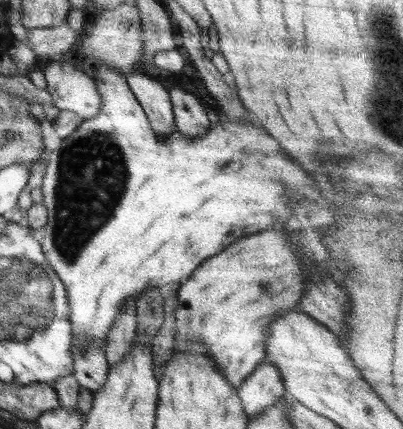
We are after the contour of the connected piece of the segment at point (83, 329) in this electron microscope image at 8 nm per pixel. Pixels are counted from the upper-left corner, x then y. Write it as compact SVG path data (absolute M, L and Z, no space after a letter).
M93 61L92 65L96 69L94 78L96 88L101 94L100 112L91 119L84 119L83 123L69 137L63 139L59 149L49 152L49 163L47 163L47 172L41 188L44 195L42 204L47 209L48 217L48 222L43 227L45 235L43 235L41 245L54 273L68 293L70 324L72 325L72 353L79 346L96 345L104 349L109 328L115 321L116 315L121 311L121 304L129 297L137 297L142 291L145 291L145 288L159 289L171 282L182 283L205 260L231 246L238 238L247 237L266 229L276 229L279 225L292 222L291 204L295 199L307 199L307 201L315 201L315 203L321 199L321 193L317 193L317 189L313 185L313 179L305 173L305 169L301 169L301 165L293 163L285 153L281 153L281 147L277 145L277 141L273 141L269 137L269 133L265 133L265 129L261 129L257 125L231 121L225 115L220 115L217 123L213 124L208 132L197 137L183 135L176 129L176 125L170 136L156 136L149 118L130 90L123 73L111 64Z

